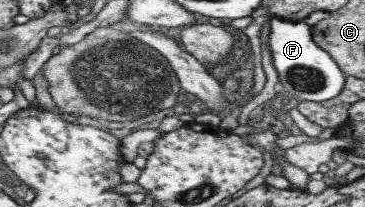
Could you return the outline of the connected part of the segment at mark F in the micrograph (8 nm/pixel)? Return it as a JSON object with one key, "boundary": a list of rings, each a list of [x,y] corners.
{"boundary":[[[271,17],[267,34],[267,50],[278,75],[278,85],[295,101],[327,102],[339,95],[346,75],[337,67],[331,56],[313,43],[308,25],[303,20],[292,21]]]}

